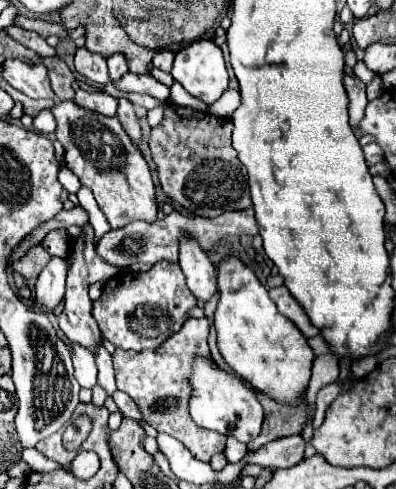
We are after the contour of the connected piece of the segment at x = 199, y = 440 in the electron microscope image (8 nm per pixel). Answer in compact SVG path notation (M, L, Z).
M206 317L188 319L178 333L174 333L168 341L164 341L154 351L136 353L136 351L116 349L116 353L112 355L114 369L116 369L116 387L120 391L128 393L136 401L136 405L144 413L146 421L156 431L168 433L174 439L178 439L200 461L210 461L212 455L222 453L224 445L226 445L224 435L212 433L208 429L194 425L194 421L188 413L188 407L186 407L186 401L190 395L188 377L190 377L192 361L196 355L202 355L202 357L210 355L210 349L206 343L208 329L210 329L210 323Z

